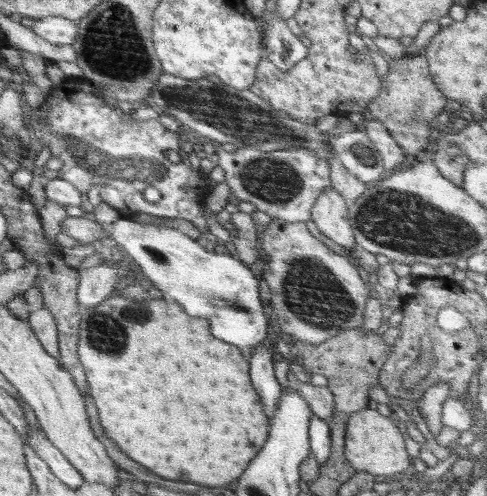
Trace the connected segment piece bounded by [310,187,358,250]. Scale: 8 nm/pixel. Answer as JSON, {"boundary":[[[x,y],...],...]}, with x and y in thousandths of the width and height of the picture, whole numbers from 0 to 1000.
{"boundary":[[[669,379],[639,415],[639,444],[653,464],[690,492],[723,504],[731,494],[717,450],[715,411],[690,381]]]}

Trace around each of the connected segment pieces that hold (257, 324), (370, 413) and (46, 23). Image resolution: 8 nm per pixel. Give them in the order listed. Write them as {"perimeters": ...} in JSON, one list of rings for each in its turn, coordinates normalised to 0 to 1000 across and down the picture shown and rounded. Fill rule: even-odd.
{"perimeters":[[[[255,435],[222,454],[220,476],[242,488],[287,536],[294,571],[312,573],[353,597],[390,637],[429,643],[439,677],[501,710],[515,710],[522,694],[530,698],[546,681],[550,641],[530,593],[530,565],[487,516],[466,506],[456,516],[427,508],[359,460],[296,452]]],[[[743,827],[717,841],[708,871],[708,923],[733,950],[752,950],[780,966],[817,962],[842,940],[842,919],[830,907],[830,883],[801,843],[772,827]]],[[[94,34],[74,38],[64,56],[82,77],[90,77],[103,89],[140,89],[148,91],[160,77],[164,58],[150,40],[127,34]]]]}

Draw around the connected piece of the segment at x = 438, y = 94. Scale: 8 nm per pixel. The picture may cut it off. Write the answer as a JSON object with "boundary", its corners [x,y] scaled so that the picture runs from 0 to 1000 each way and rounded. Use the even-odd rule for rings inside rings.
{"boundary":[[[832,113],[813,121],[793,115],[784,119],[784,129],[782,183],[758,206],[752,230],[793,256],[834,313],[862,306],[879,290],[879,246],[903,230],[903,222],[918,212],[918,198],[887,159],[873,113]],[[838,258],[846,258],[846,266]]]}

